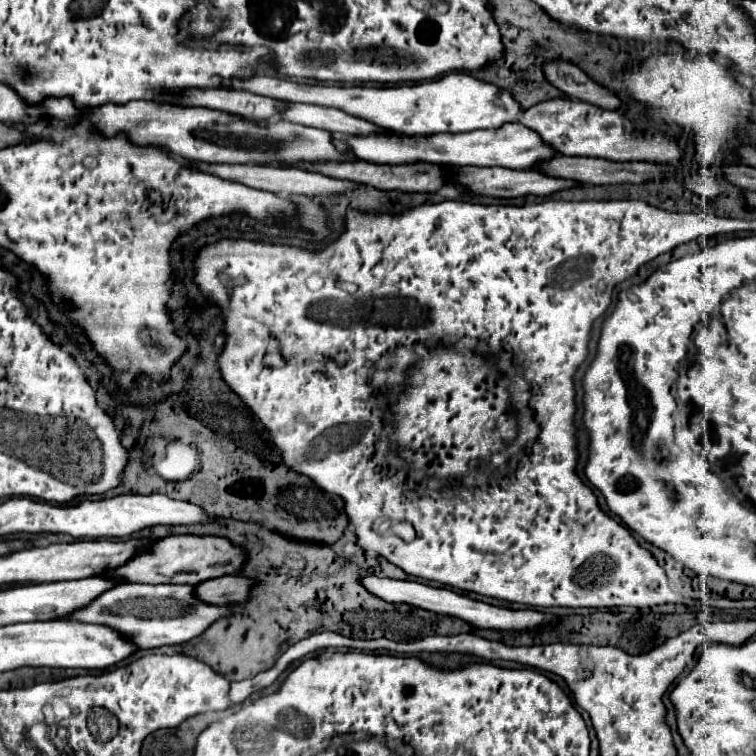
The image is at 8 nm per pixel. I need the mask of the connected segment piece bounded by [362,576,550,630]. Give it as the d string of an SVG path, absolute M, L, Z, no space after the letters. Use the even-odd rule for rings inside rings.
M366 576L362 580L362 584L376 596L384 598L386 602L404 602L404 604L412 604L436 614L450 614L456 618L462 618L466 622L470 622L476 628L494 628L494 630L526 630L526 628L534 628L538 624L546 624L550 622L550 618L542 612L536 610L508 610L508 608L498 608L498 606L490 606L478 600L472 600L468 596L460 596L448 588L432 588L420 582L408 582L408 580L390 580L390 578L378 578L378 576Z

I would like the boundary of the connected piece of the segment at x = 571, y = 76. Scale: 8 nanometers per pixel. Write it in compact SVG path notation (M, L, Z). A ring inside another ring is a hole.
M548 62L548 66L544 66L544 74L558 90L568 94L570 98L584 100L608 110L620 110L624 106L624 102L612 90L596 84L578 66L572 66L568 62Z

